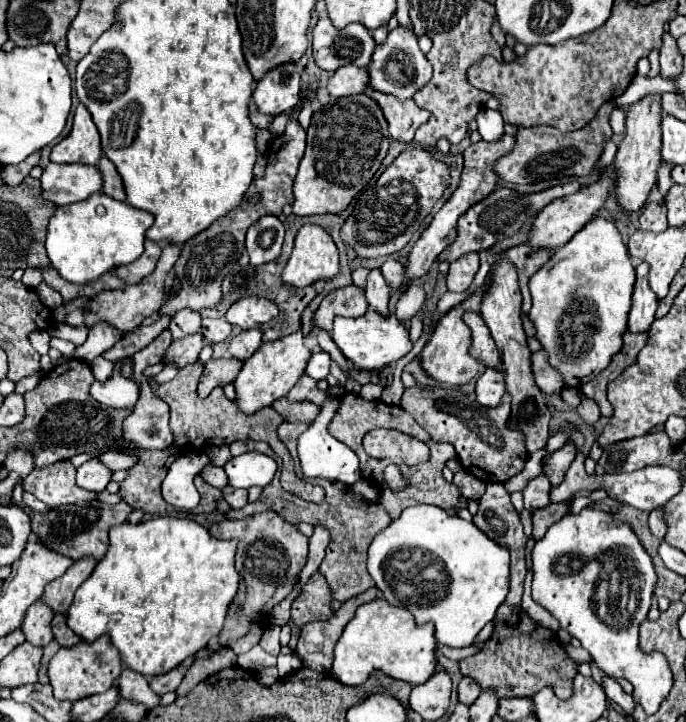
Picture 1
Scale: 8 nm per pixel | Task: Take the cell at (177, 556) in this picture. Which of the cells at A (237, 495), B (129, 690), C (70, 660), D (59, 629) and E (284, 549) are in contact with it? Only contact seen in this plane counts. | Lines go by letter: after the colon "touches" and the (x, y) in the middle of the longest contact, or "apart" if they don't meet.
A: apart
B: touches (136, 672)
C: touches (110, 642)
D: touches (70, 628)
E: touches (235, 569)

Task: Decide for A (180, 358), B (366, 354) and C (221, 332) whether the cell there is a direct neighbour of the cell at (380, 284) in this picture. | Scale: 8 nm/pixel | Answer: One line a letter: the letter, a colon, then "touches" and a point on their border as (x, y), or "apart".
A: apart
B: touches (380, 313)
C: apart

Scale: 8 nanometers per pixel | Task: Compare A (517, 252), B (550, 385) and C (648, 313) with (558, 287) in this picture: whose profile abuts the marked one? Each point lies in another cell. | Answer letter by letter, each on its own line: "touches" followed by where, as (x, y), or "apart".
A: touches (530, 279)
B: touches (554, 368)
C: touches (631, 296)

